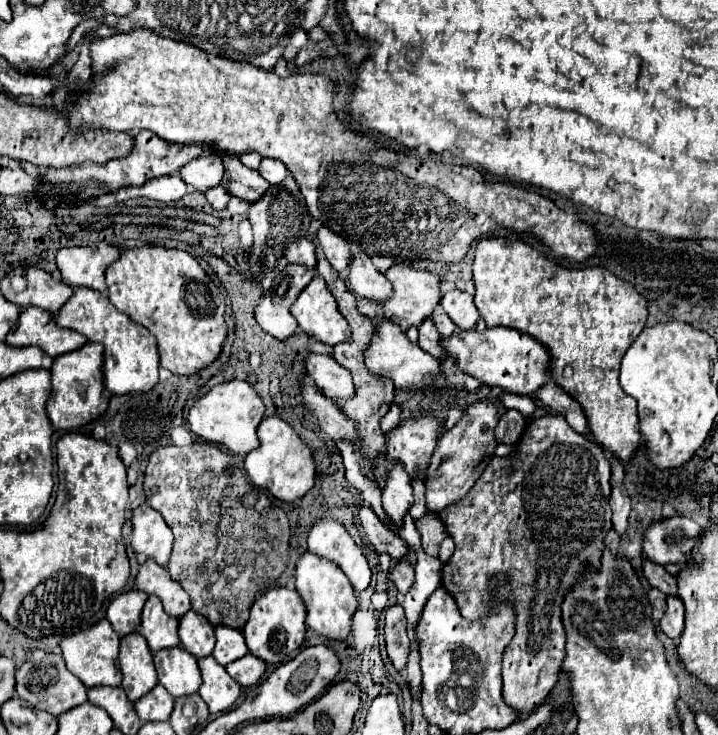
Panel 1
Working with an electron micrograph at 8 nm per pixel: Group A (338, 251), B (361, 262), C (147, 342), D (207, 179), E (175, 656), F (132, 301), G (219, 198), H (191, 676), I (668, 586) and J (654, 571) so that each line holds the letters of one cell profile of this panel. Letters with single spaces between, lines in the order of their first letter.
A
B
C
D
E H
F
G
I J

